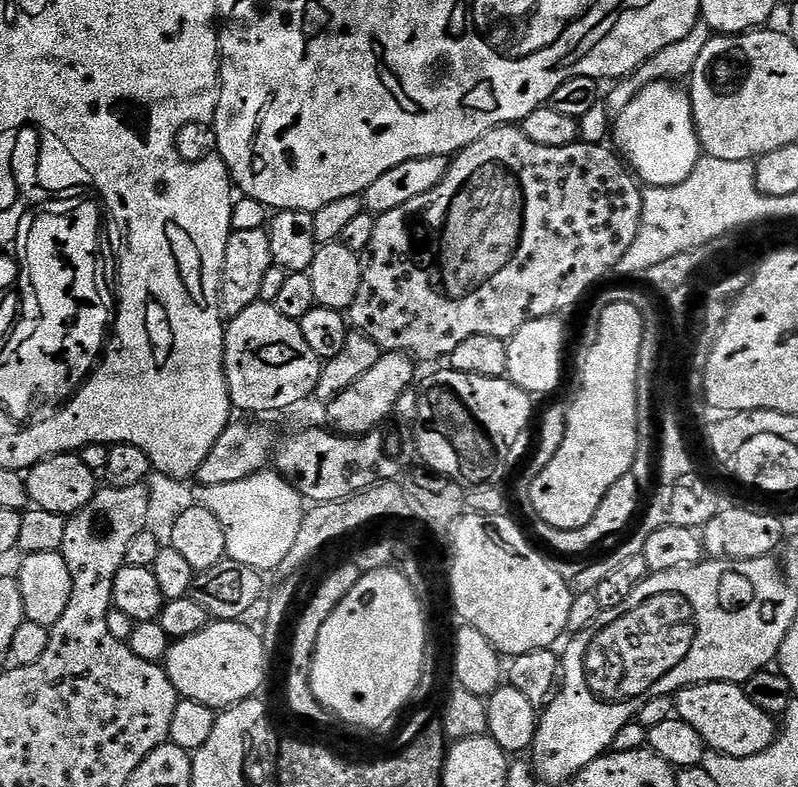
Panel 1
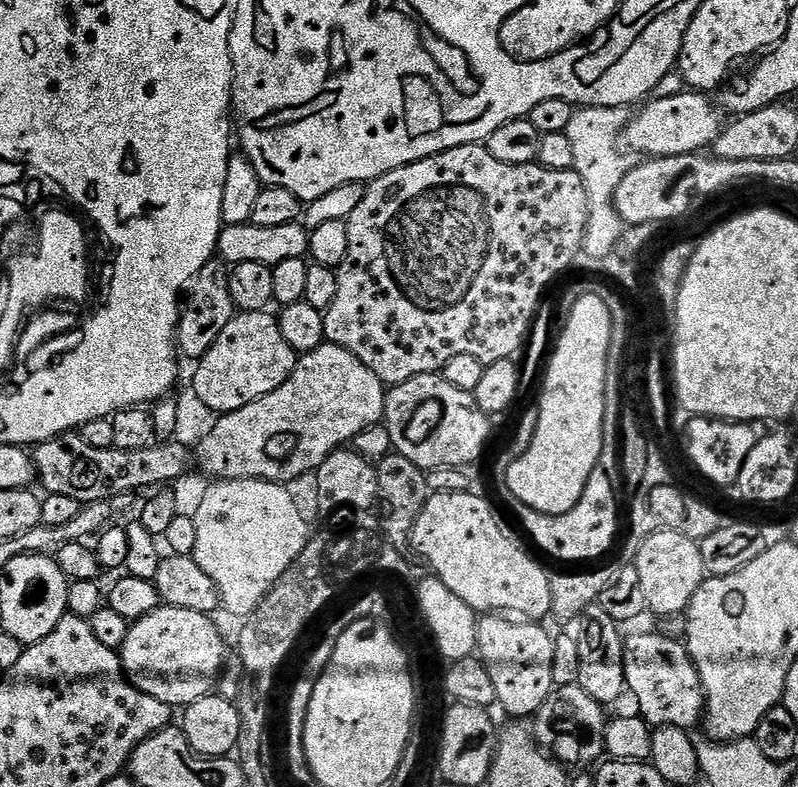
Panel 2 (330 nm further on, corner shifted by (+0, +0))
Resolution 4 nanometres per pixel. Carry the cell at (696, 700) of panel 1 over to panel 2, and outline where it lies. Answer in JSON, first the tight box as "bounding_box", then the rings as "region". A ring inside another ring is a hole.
{"bounding_box":[624,632,704,729],"region":[[[636,632],[624,642],[624,683],[627,691],[636,699],[639,715],[652,726],[674,726],[675,728],[695,729],[704,714],[704,691],[698,678],[698,670],[690,658],[687,647],[668,636],[656,632]]]}

